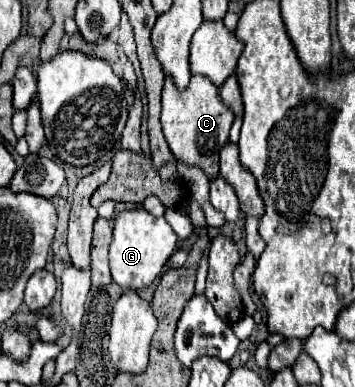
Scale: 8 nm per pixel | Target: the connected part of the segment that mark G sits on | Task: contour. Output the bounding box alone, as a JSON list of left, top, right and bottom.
[110,208,178,288]

